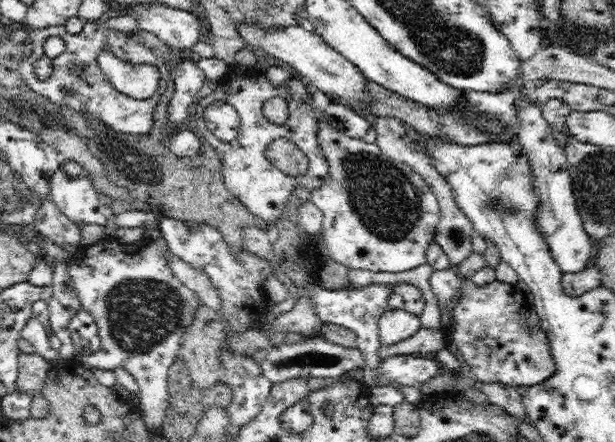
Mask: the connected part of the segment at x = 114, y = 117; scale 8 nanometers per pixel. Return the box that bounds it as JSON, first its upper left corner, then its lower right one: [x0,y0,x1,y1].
[20,21,172,135]

